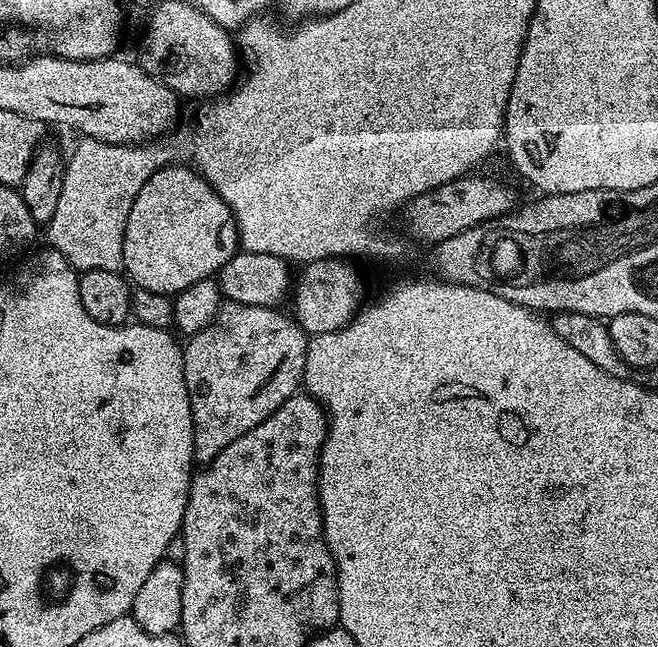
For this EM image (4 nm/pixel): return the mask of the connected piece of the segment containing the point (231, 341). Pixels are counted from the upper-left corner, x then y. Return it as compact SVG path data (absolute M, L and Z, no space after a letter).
M224 302L221 303L218 314L214 318L214 322L210 322L210 326L206 326L198 334L187 337L182 348L184 354L184 381L190 398L192 424L196 428L194 430L195 459L201 465L209 464L222 449L230 446L230 442L234 442L234 438L242 438L242 434L246 434L246 430L258 426L258 422L265 420L270 414L274 414L274 410L278 410L278 406L282 406L282 402L286 402L292 396L297 395L304 379L304 367L306 366L306 354L308 353L310 337L308 333L302 331L291 315L285 314L283 316L280 311L279 307L267 308L266 306L246 306L245 304Z

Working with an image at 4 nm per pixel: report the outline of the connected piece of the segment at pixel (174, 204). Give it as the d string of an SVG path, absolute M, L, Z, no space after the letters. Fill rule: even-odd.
M188 166L160 168L138 190L134 206L130 206L130 218L126 218L126 230L122 242L123 271L136 288L154 290L171 297L173 294L194 286L194 282L213 279L226 262L240 248L240 235L236 229L236 215L226 202L211 188L199 172Z

